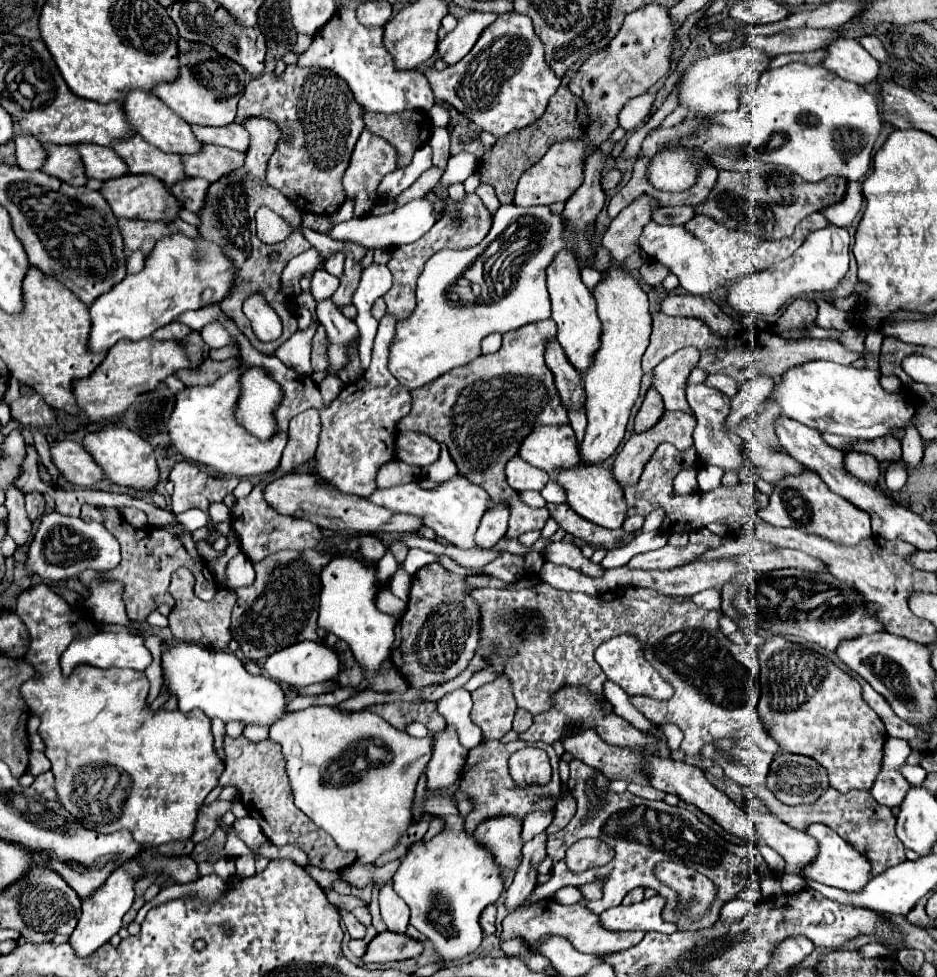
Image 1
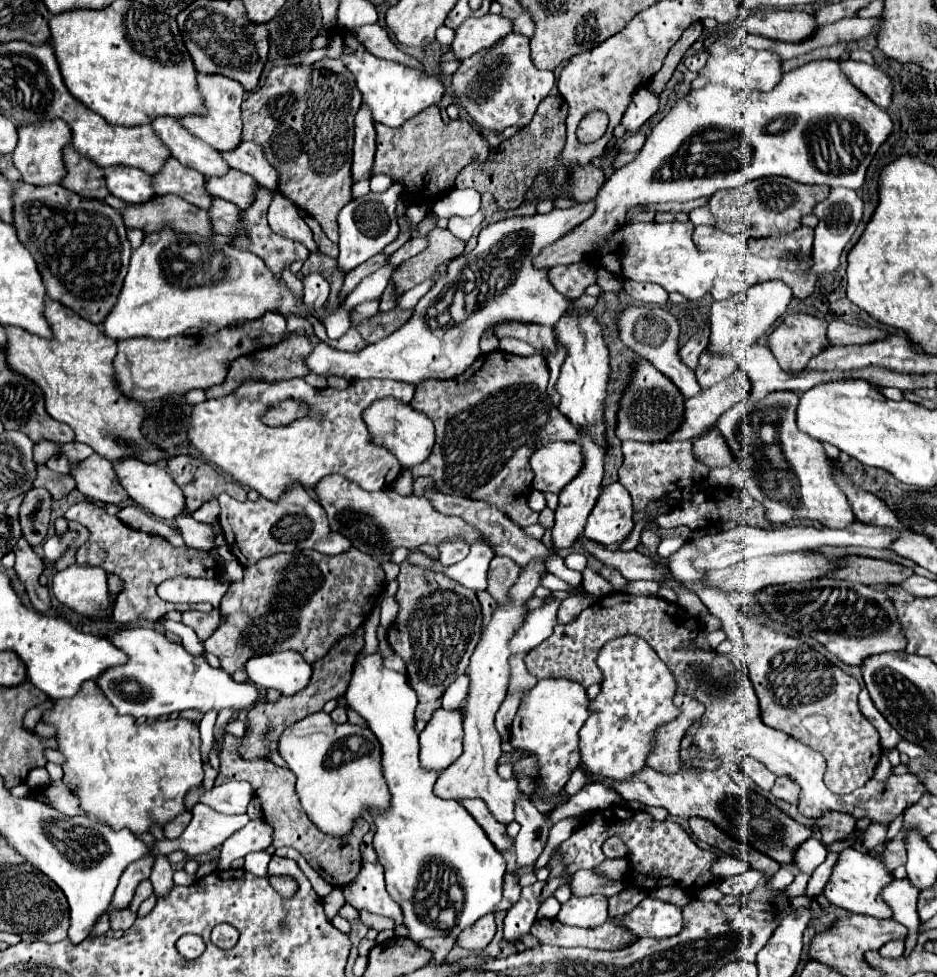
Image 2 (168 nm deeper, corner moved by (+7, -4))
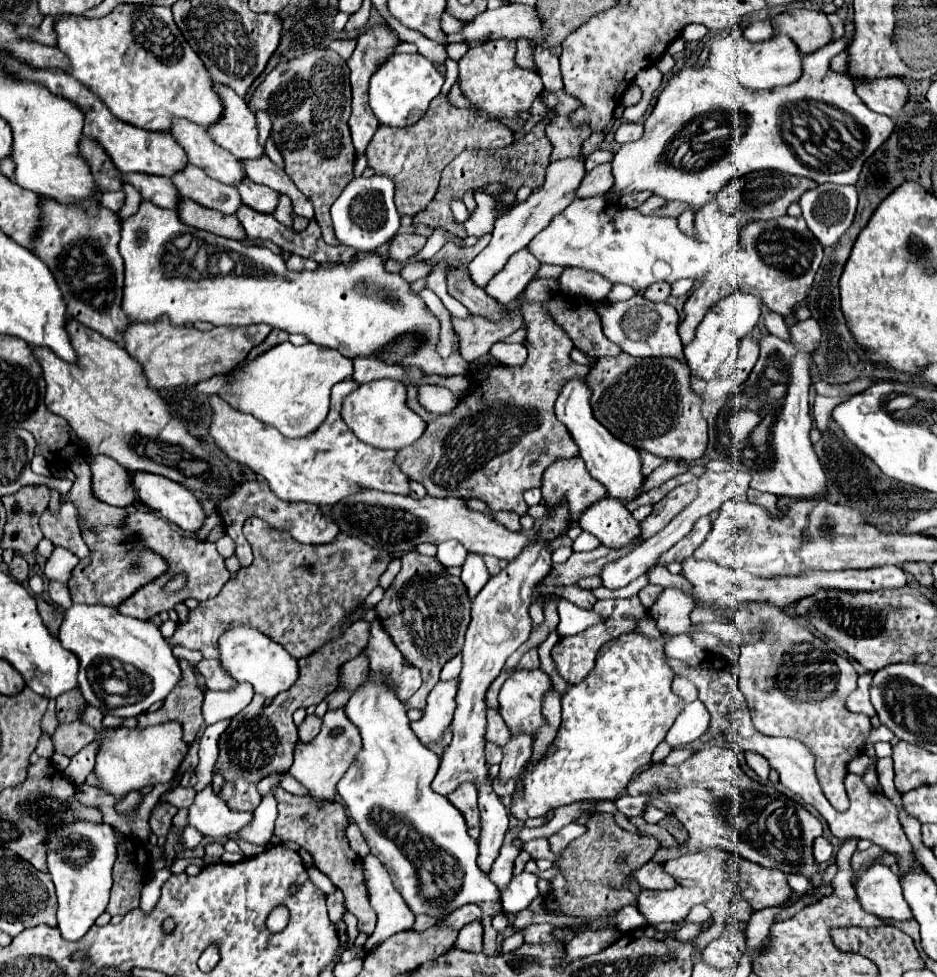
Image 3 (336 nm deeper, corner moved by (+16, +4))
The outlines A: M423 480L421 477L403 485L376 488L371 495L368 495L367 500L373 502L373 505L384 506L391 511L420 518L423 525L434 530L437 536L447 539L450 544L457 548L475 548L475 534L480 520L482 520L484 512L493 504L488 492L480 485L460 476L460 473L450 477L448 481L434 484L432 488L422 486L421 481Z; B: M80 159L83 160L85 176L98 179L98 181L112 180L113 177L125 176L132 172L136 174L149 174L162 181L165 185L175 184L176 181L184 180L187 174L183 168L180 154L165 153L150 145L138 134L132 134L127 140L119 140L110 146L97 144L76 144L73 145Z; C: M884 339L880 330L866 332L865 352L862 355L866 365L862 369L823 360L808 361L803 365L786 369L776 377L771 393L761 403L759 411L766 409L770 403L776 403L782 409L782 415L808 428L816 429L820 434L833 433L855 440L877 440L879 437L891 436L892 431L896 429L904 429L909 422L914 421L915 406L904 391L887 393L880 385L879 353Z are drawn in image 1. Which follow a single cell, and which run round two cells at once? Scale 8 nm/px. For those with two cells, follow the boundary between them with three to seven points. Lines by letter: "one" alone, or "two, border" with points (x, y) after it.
A: one
B: two, border (108, 146), (123, 160), (129, 171)
C: one

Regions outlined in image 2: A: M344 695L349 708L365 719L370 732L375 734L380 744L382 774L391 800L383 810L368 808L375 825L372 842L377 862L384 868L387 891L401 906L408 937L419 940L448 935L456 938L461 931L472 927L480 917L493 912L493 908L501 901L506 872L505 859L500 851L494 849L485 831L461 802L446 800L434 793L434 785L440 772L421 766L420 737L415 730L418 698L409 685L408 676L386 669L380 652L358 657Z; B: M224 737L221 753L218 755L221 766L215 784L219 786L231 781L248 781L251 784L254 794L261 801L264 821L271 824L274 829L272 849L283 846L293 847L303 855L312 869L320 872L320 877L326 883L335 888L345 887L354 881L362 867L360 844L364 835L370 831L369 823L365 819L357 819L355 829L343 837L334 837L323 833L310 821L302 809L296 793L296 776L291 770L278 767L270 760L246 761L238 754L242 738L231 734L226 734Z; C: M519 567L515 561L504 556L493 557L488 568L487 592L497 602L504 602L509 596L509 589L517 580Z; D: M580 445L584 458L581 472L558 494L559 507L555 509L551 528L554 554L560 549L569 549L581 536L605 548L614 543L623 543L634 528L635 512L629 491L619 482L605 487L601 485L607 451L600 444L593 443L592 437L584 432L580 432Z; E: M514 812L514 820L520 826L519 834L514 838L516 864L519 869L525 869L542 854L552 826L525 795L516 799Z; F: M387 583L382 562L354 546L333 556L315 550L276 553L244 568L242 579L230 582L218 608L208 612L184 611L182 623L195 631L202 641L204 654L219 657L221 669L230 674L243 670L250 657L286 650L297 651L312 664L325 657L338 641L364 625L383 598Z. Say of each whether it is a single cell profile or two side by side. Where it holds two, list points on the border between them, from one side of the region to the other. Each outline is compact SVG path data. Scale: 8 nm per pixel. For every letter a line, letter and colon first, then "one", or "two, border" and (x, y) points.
A: one
B: one
C: one
D: two, border (603, 487), (585, 521), (583, 535)
E: one
F: two, border (219, 607), (220, 622), (202, 642)

